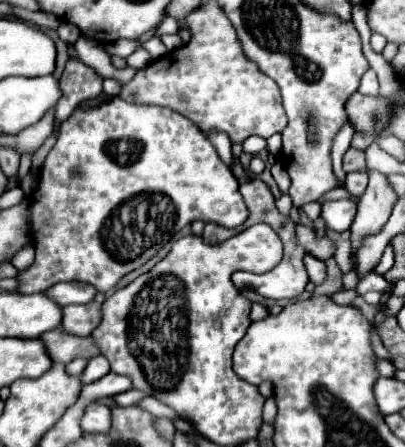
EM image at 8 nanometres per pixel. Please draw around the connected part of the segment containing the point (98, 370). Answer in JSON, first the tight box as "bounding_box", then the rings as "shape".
{"bounding_box":[81,354,109,384],"shape":[[[103,354],[93,356],[93,358],[89,360],[89,364],[87,364],[87,368],[85,368],[83,374],[81,374],[81,382],[83,382],[83,384],[89,384],[89,382],[93,382],[93,380],[97,380],[97,378],[103,378],[107,372],[109,372],[109,362],[107,362],[107,358],[105,358]]]}

